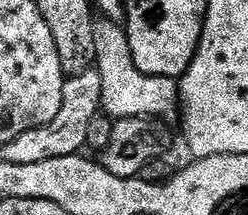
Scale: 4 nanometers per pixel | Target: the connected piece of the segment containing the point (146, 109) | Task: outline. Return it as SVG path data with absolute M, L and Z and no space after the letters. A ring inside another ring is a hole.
M105 19L95 20L95 62L102 80L101 112L111 119L145 117L163 119L179 112L178 81L173 77L144 75L132 59L125 28Z

